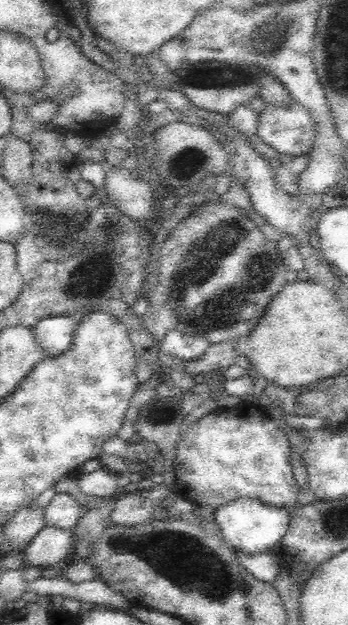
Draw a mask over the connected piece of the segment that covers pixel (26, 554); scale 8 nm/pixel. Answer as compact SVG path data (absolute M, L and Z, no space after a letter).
M45 525L29 541L21 555L30 566L44 567L64 560L74 545L75 539L70 531Z

